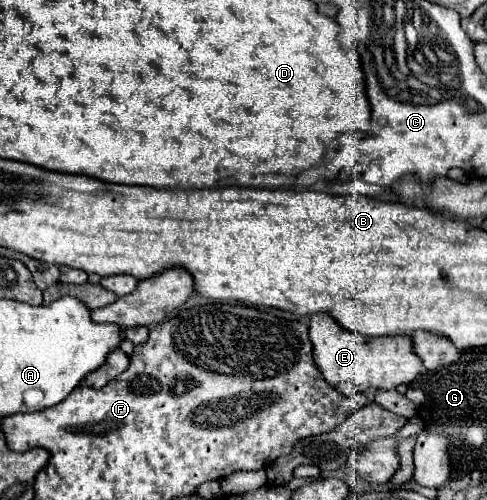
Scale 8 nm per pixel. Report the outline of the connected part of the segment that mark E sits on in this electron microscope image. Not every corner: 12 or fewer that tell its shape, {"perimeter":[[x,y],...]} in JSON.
{"perimeter":[[313,314],[309,340],[343,396],[413,382],[409,336],[367,338]]}

